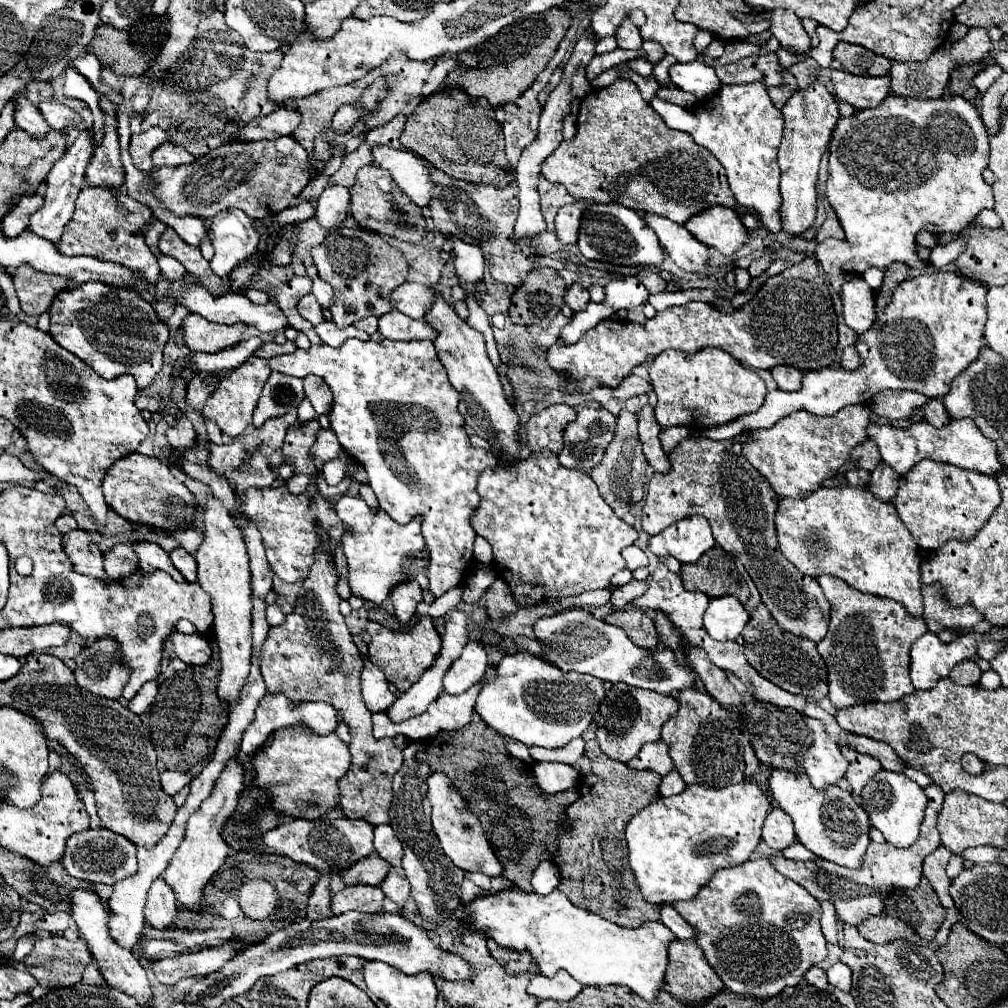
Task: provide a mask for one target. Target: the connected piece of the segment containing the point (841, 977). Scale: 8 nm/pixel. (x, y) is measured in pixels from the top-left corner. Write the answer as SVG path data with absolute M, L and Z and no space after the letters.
M837 961L827 969L827 981L829 981L829 985L833 985L841 991L849 991L851 989L851 969L845 963Z

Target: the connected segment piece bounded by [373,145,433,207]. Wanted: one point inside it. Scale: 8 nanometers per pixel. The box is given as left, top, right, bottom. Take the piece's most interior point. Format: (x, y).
(410, 174)

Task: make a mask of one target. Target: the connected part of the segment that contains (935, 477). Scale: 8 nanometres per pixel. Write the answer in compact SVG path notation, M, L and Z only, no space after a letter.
M923 459L905 477L901 477L897 495L893 499L901 521L911 531L917 545L927 551L939 549L949 539L971 539L993 515L999 503L1001 491L993 477L929 459Z

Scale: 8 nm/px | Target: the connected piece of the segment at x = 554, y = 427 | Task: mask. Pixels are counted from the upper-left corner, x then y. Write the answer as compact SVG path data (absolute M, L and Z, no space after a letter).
M553 405L529 419L525 425L527 445L533 451L551 449L559 453L563 449L563 429L575 419L575 411L569 405Z

